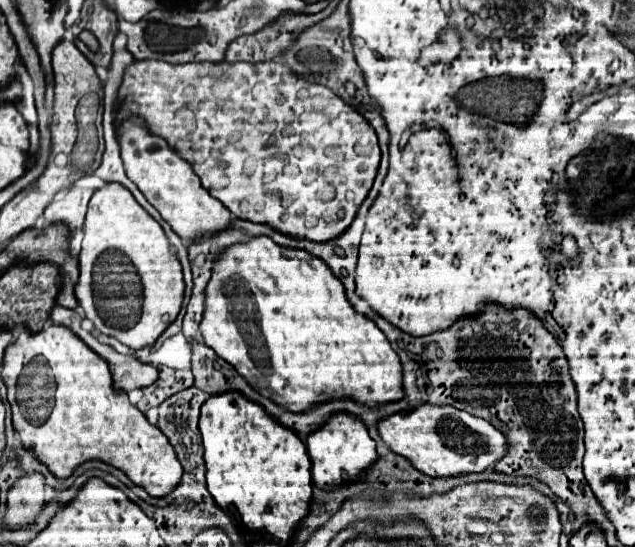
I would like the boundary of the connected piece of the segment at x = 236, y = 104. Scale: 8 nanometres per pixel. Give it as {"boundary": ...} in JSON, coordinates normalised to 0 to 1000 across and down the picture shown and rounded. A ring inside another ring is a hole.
{"boundary":[[[213,112],[197,130],[181,207],[184,221],[203,210],[225,214],[231,236],[263,254],[263,261],[301,298],[320,342],[370,397],[420,408],[443,426],[490,441],[518,441],[553,411],[587,338],[600,294],[591,239],[556,196],[515,159],[474,148],[436,112],[291,119]]]}

